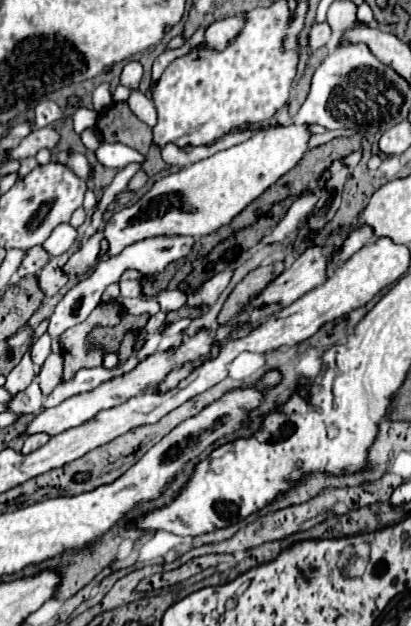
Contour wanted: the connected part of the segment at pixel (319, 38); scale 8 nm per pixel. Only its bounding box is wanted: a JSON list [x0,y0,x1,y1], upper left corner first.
[308,21,330,49]

